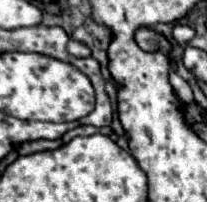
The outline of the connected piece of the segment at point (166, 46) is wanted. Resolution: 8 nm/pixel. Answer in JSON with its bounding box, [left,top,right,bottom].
[135,28,173,52]

